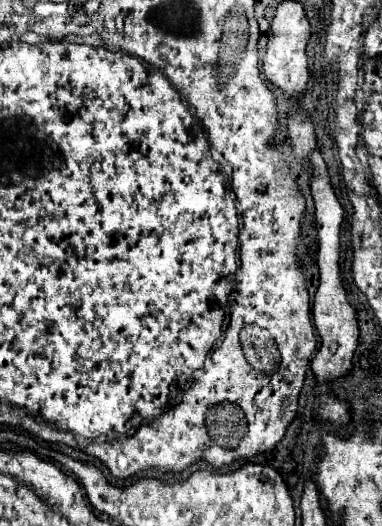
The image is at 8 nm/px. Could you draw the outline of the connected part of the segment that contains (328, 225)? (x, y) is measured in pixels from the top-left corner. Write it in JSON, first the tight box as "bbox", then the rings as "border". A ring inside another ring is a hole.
{"bbox":[310,148,358,384],"border":[[[318,148],[312,150],[310,164],[312,164],[310,188],[312,188],[312,198],[316,204],[316,228],[318,228],[316,262],[320,266],[320,286],[316,290],[314,306],[312,306],[314,326],[320,336],[320,350],[310,360],[310,368],[316,374],[318,382],[324,384],[326,380],[342,376],[352,368],[352,356],[358,346],[358,314],[356,314],[356,308],[348,302],[346,290],[340,278],[340,224],[344,220],[344,210],[334,194],[326,162],[322,160]]]}

